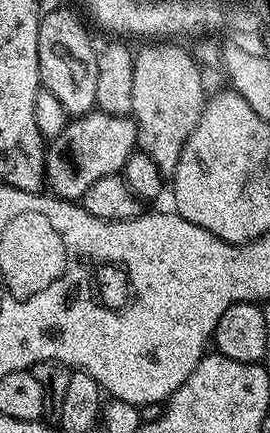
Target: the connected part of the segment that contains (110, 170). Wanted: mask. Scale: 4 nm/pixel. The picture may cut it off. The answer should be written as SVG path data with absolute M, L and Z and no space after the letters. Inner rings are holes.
M101 112L79 114L67 121L60 136L49 139L46 148L46 186L55 198L80 200L96 180L121 175L126 161L136 153L138 123L133 117L112 116Z

